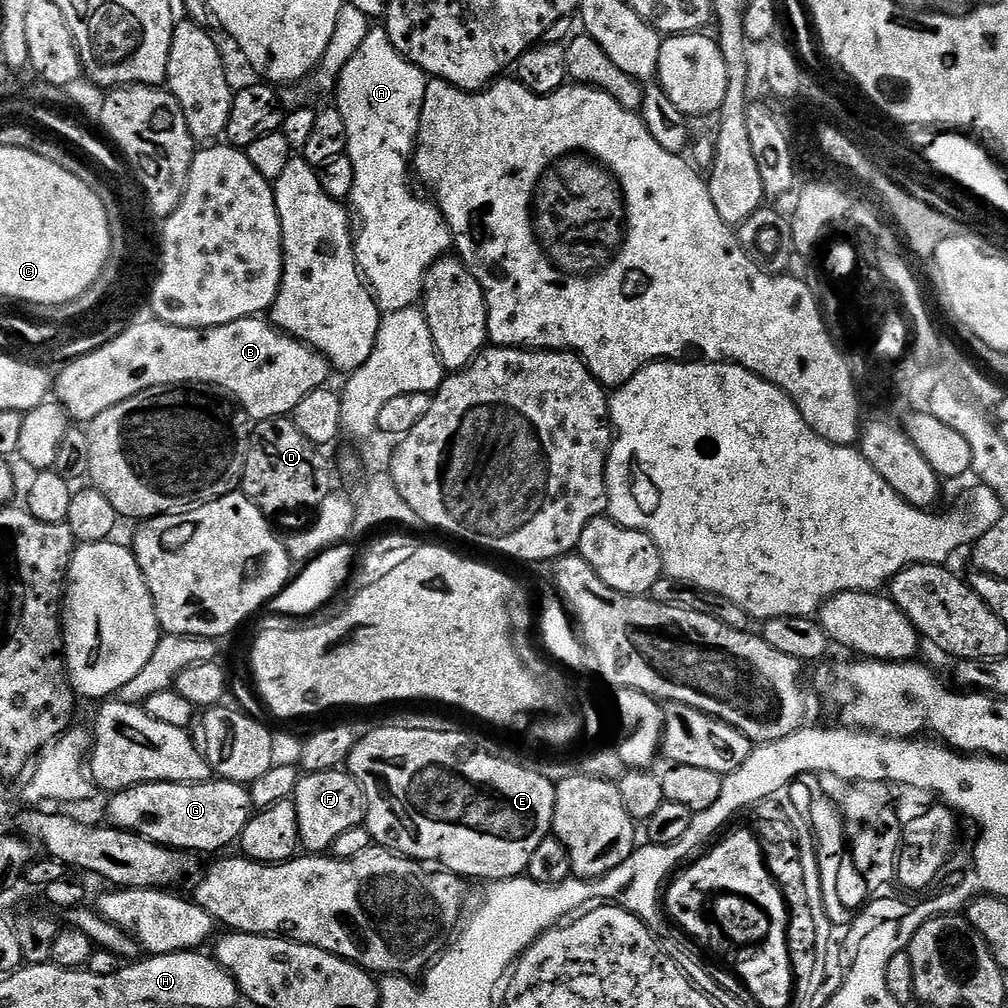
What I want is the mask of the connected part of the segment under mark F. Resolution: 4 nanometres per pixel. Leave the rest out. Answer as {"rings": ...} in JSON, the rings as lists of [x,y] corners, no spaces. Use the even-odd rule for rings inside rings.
{"rings":[[[347,771],[310,772],[301,775],[294,793],[298,814],[298,834],[303,851],[324,854],[331,849],[334,838],[346,830],[361,827],[366,820],[364,792],[359,782]]]}

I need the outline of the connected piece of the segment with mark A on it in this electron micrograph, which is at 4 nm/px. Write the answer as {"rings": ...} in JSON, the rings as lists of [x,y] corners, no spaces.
{"rings":[[[372,26],[362,46],[358,46],[354,58],[346,62],[334,85],[334,106],[346,122],[346,154],[350,162],[354,162],[354,190],[350,197],[350,208],[356,223],[356,265],[384,314],[413,307],[424,295],[424,279],[430,266],[434,266],[434,262],[453,247],[452,231],[439,208],[431,199],[423,200],[415,196],[408,185],[408,172],[410,176],[428,82],[429,77],[417,64],[411,64],[406,57],[398,54],[398,50],[394,50],[394,42],[390,42],[387,27]]]}

